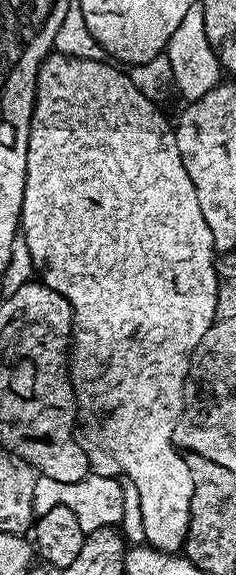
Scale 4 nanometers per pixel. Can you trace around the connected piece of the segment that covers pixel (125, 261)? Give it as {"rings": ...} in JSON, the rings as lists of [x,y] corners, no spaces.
{"rings":[[[51,53],[47,55],[46,60],[42,62],[42,67],[38,71],[38,88],[34,94],[34,112],[30,122],[30,132],[28,133],[28,157],[26,158],[26,184],[24,185],[24,201],[22,202],[22,217],[20,220],[20,230],[24,233],[24,238],[28,243],[28,250],[32,255],[32,265],[37,278],[48,285],[48,289],[56,289],[60,297],[68,301],[68,305],[74,310],[74,322],[77,330],[82,331],[88,338],[94,342],[94,351],[98,354],[98,359],[102,362],[102,379],[106,382],[106,411],[110,414],[110,423],[114,426],[114,431],[118,434],[121,450],[126,456],[125,478],[128,478],[136,485],[137,492],[140,493],[141,516],[144,521],[144,533],[146,534],[146,543],[156,548],[158,551],[167,551],[169,553],[178,553],[183,550],[190,524],[190,506],[192,505],[192,493],[194,492],[194,481],[196,478],[196,467],[190,464],[190,459],[186,456],[186,450],[198,439],[198,414],[200,416],[204,411],[204,399],[198,396],[198,383],[194,380],[194,354],[202,347],[202,342],[211,338],[212,332],[216,327],[216,269],[214,261],[216,252],[212,233],[208,229],[208,221],[204,221],[204,213],[200,213],[200,201],[196,201],[196,189],[192,185],[192,177],[188,177],[188,169],[184,169],[180,149],[176,145],[174,136],[174,127],[158,112],[159,104],[153,99],[144,97],[136,85],[132,85],[129,74],[125,70],[119,69],[113,62],[103,61],[102,59],[78,59],[71,55],[61,55]]]}

